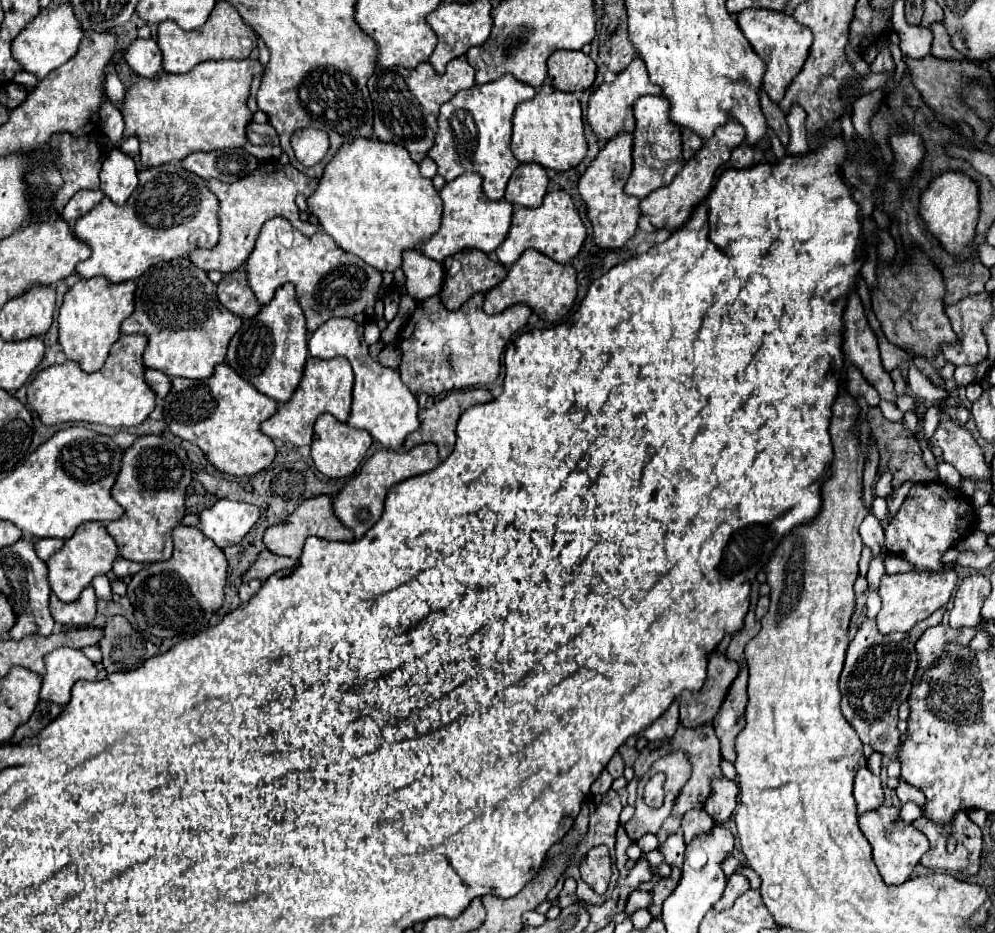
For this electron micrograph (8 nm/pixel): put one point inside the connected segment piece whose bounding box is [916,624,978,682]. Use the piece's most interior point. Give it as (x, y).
(929, 647)

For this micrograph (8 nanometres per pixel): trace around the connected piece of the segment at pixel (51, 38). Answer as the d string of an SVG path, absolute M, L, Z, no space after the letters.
M50 2L48 8L40 10L40 14L14 38L12 42L12 54L22 64L24 70L34 72L40 80L68 62L80 46L80 40L84 36L84 30L80 30L80 22L76 22L76 14L72 10L70 2Z

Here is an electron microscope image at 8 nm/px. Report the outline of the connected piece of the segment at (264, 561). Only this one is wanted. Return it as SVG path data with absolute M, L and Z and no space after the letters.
M264 550L256 564L244 574L244 582L250 582L250 580L260 580L260 582L266 582L274 572L278 570L284 570L284 568L292 568L296 564L296 560L292 558L284 558L284 556L278 556L278 554L272 554L270 550Z

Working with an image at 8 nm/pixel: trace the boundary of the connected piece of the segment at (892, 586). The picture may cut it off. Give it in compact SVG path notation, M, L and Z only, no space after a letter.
M954 570L930 574L930 572L904 572L904 574L884 574L882 586L878 590L882 598L882 610L876 616L880 634L910 632L916 622L928 618L940 606L948 604L954 588L958 586L958 574Z

